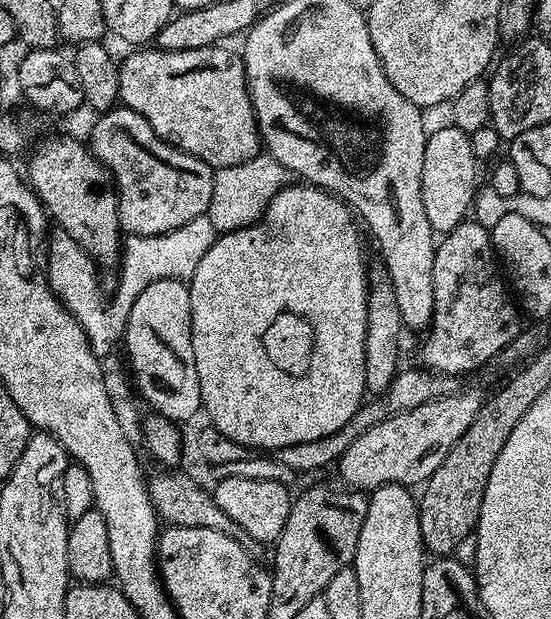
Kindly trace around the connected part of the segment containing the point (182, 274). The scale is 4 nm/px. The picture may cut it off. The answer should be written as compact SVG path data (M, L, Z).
M205 214L186 222L186 226L178 226L178 230L170 230L166 234L128 236L123 241L122 259L118 264L120 285L117 286L116 297L112 300L112 312L108 312L107 306L104 305L104 296L100 293L100 276L96 273L98 271L96 261L86 254L86 250L82 250L82 246L78 246L78 242L74 242L74 238L70 238L70 234L56 230L51 233L46 244L48 281L53 290L56 291L56 297L64 302L64 305L70 310L70 314L76 316L82 330L86 330L88 343L92 345L94 354L101 358L107 358L121 343L124 327L128 321L128 307L134 298L138 298L138 294L142 294L142 290L146 290L146 286L150 286L150 282L158 282L159 280L191 281L194 270L198 270L198 262L202 262L202 258L206 258L206 250L210 250L210 246L216 241L217 235L216 227L212 225L210 218Z

